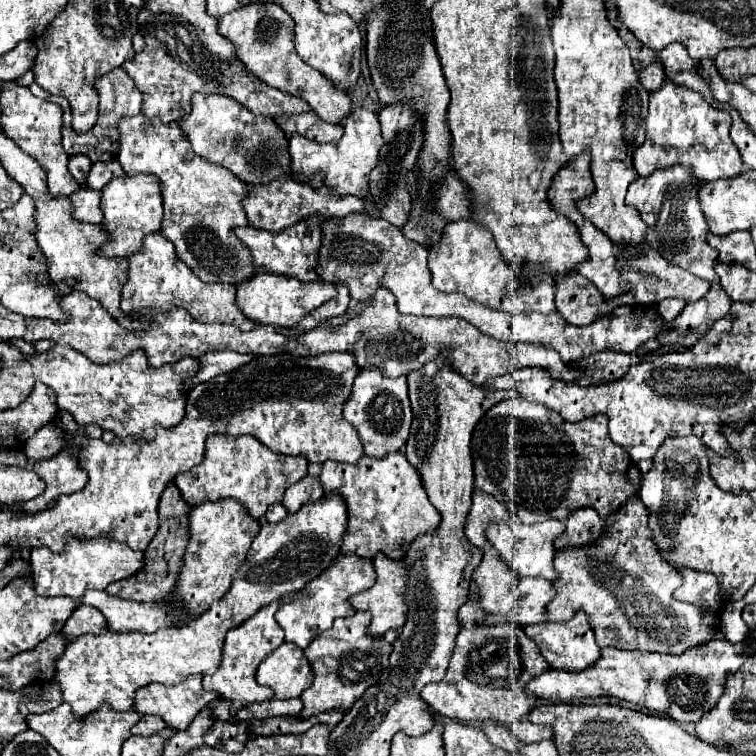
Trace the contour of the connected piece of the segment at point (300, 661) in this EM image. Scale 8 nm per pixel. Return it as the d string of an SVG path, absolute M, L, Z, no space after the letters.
M282 643L272 655L266 657L266 661L260 663L256 681L274 689L276 699L294 699L312 685L314 671L300 647Z

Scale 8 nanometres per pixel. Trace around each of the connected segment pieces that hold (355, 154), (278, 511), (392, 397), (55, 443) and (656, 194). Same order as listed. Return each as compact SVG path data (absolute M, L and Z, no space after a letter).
M364 107L352 111L346 117L344 135L338 143L316 143L300 135L290 137L290 155L292 155L292 171L294 179L300 181L302 177L310 177L314 173L324 173L328 187L334 191L334 197L366 197L368 193L368 181L370 171L378 165L378 151L382 147L382 135L380 135L380 123L378 115L374 111L368 111Z
M276 503L276 505L270 505L268 507L268 511L266 511L266 519L270 521L270 523L276 523L276 521L282 521L284 517L288 515L288 511L286 511L286 507L282 505L282 503Z
M376 365L360 369L352 385L352 395L344 403L344 417L358 431L360 441L364 445L364 453L368 457L382 459L392 451L400 451L406 445L410 423L412 423L406 377L398 377L398 379L386 377L384 371Z
M50 423L50 425L44 425L42 429L38 429L28 441L26 441L26 447L24 447L24 453L26 457L36 463L40 459L46 459L46 457L52 457L56 455L64 445L64 431Z
M676 164L666 167L666 171L654 171L652 175L638 177L634 183L630 183L626 203L644 217L648 225L646 243L650 247L656 247L656 251L670 263L714 283L718 281L718 275L714 271L718 251L714 251L704 241L704 235L696 235L688 231L688 226L706 223L698 201L698 183L702 181L692 175L691 167Z

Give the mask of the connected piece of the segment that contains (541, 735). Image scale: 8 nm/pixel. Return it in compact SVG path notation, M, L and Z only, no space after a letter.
M518 721L514 725L510 725L510 733L516 735L520 741L542 741L542 739L550 739L552 731L550 727L542 727L542 725L534 725L530 721Z

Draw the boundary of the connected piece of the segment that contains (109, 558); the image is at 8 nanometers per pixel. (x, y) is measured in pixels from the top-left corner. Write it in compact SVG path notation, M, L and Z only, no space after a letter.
M72 539L64 553L52 553L50 549L34 549L30 557L34 589L42 597L72 597L80 599L86 589L106 589L114 581L128 579L144 567L144 551L134 551L126 543L106 539Z

